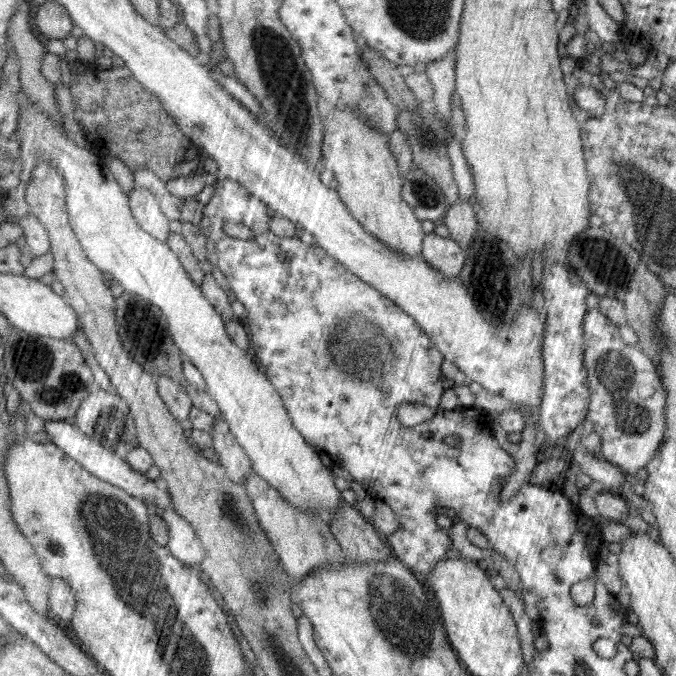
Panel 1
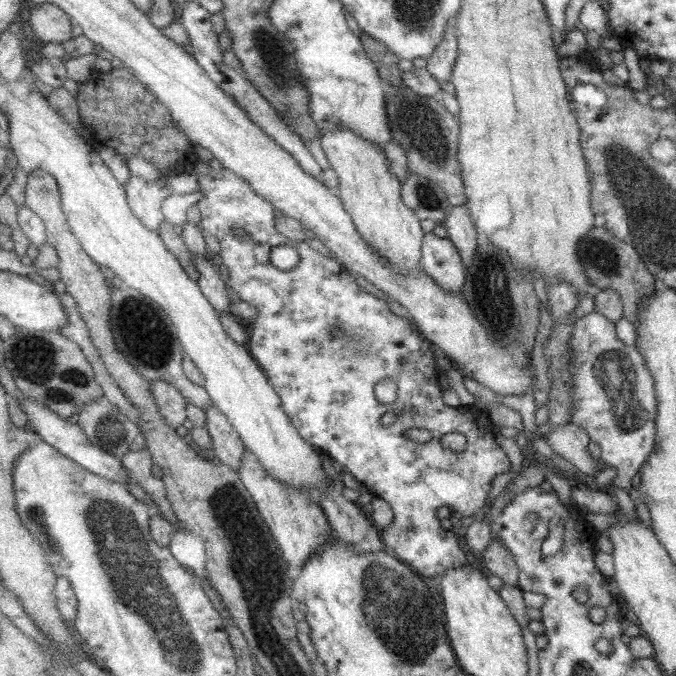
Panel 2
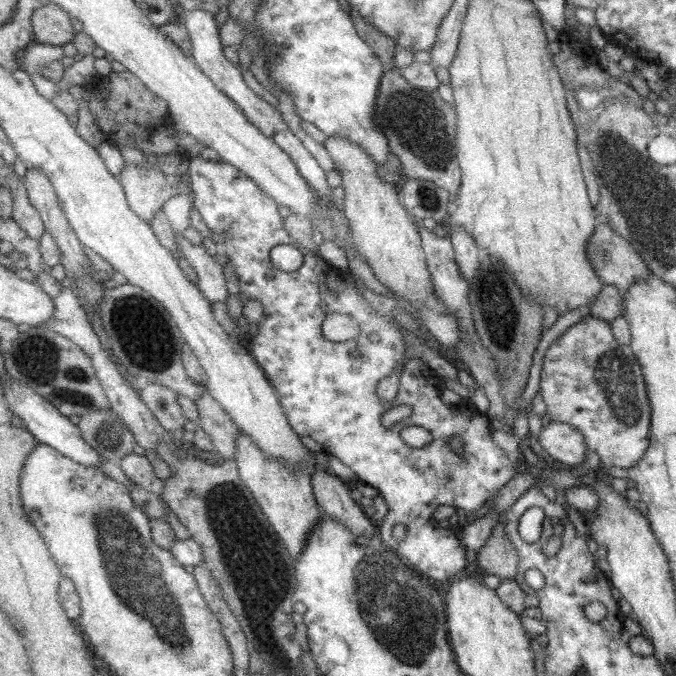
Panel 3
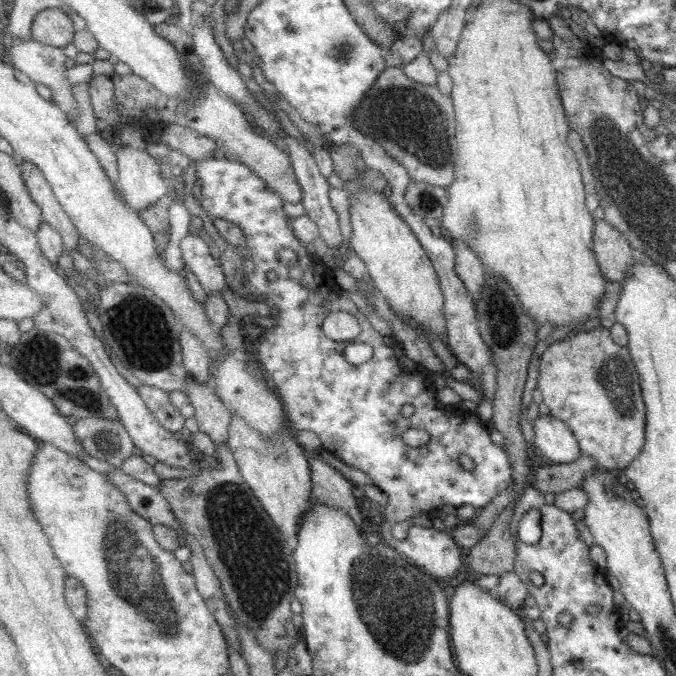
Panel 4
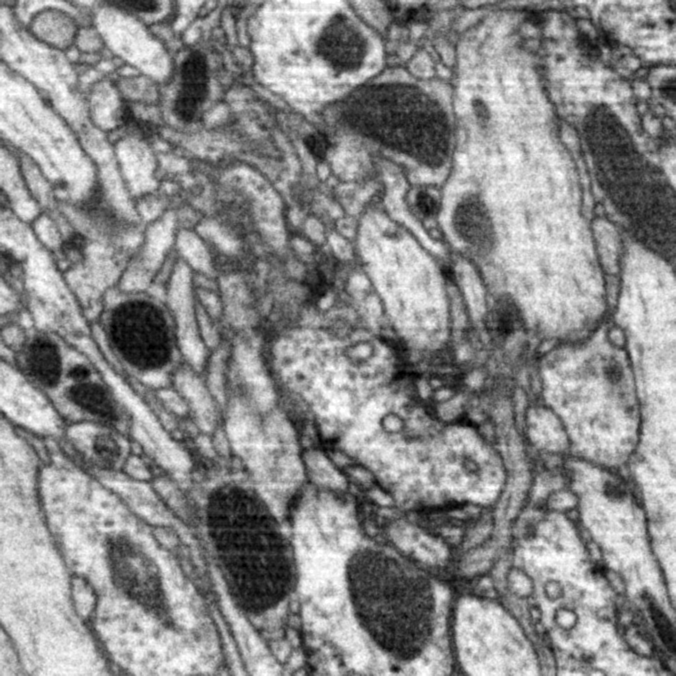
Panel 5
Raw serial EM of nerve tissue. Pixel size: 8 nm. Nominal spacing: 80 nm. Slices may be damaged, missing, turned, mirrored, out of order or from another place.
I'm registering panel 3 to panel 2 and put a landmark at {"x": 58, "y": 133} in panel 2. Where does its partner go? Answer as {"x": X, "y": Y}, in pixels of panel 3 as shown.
{"x": 58, "y": 133}

